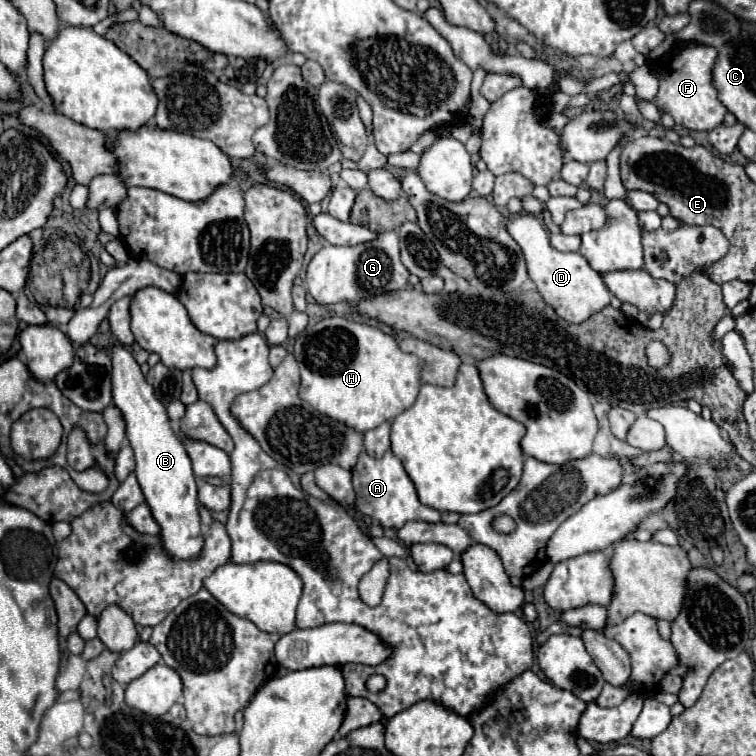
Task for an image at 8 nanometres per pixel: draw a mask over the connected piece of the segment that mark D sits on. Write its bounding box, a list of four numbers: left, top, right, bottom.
[505,213,611,323]

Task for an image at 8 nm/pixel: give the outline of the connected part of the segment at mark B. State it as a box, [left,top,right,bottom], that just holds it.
[109,345,203,559]

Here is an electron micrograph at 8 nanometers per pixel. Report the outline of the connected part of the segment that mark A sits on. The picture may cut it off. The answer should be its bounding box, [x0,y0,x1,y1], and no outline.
[353,451,441,529]

